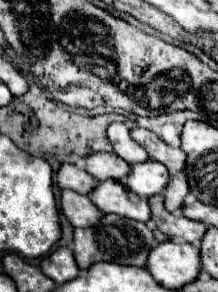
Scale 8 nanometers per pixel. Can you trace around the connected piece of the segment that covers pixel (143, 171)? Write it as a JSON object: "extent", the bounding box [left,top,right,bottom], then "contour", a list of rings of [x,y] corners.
{"extent":[126,160,170,198],"contour":[[[148,160],[146,164],[136,164],[132,168],[134,172],[130,174],[130,180],[126,180],[126,186],[132,192],[138,192],[142,198],[150,198],[166,190],[170,174],[164,164],[156,160]]]}

